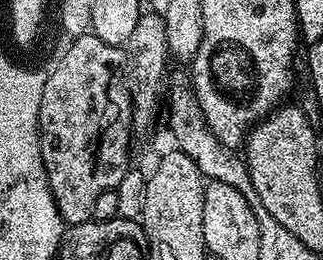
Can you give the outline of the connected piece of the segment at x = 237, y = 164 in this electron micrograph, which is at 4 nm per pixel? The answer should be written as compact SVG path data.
M187 84L174 86L170 93L168 125L177 150L186 153L198 165L199 171L207 180L233 185L234 189L238 189L246 198L248 204L258 201L258 193L255 192L253 181L250 180L248 165L244 157L222 146L217 138L210 133L205 125L201 109Z

